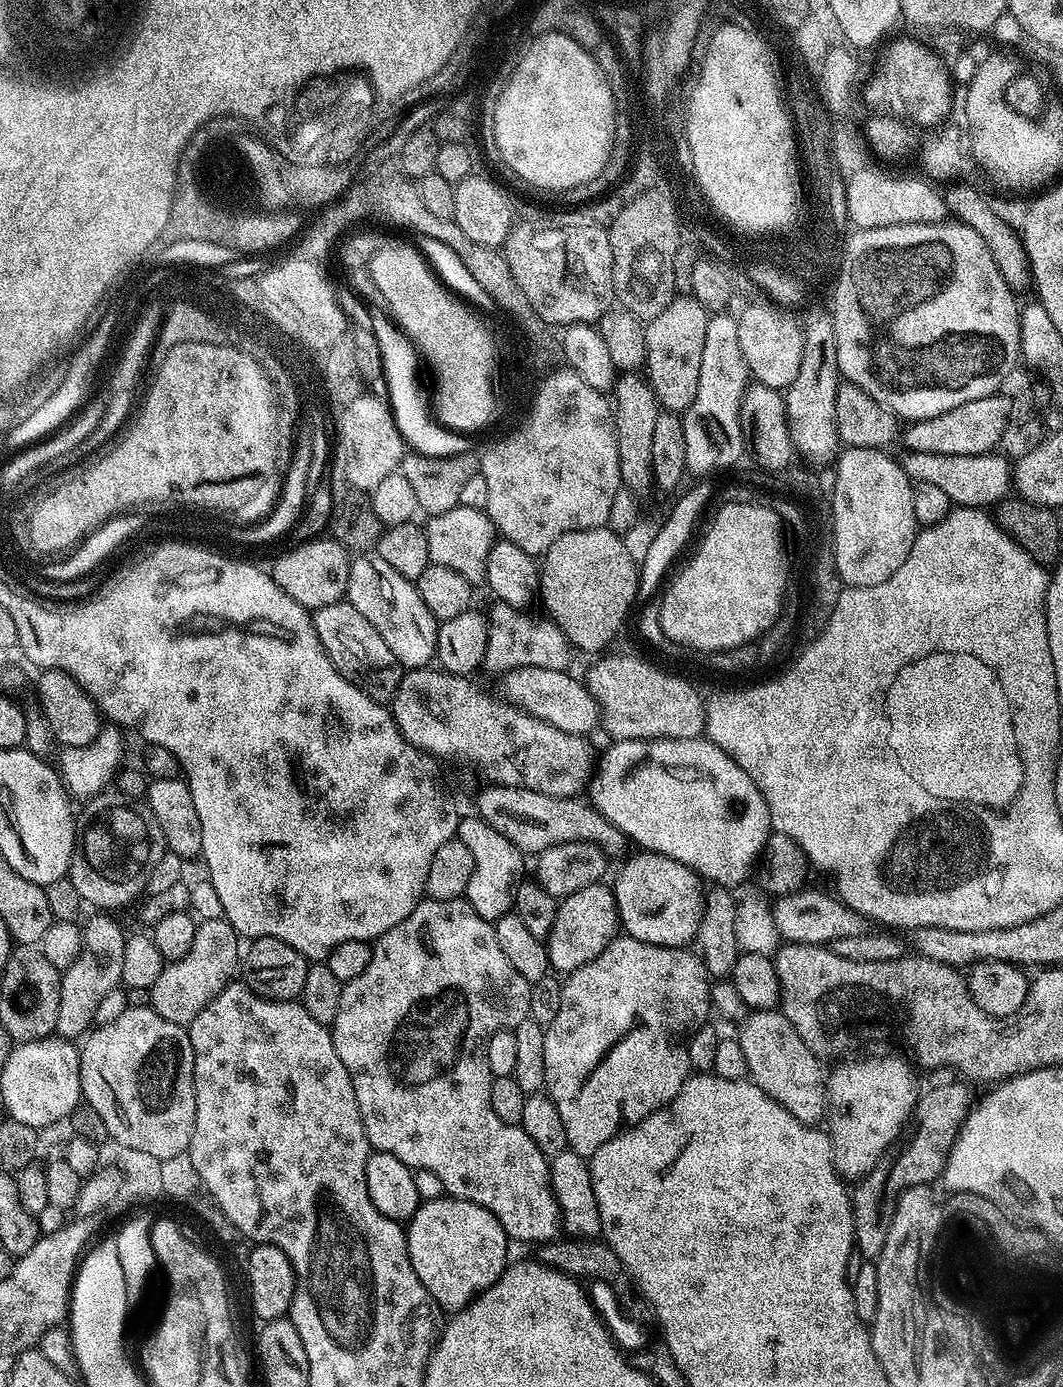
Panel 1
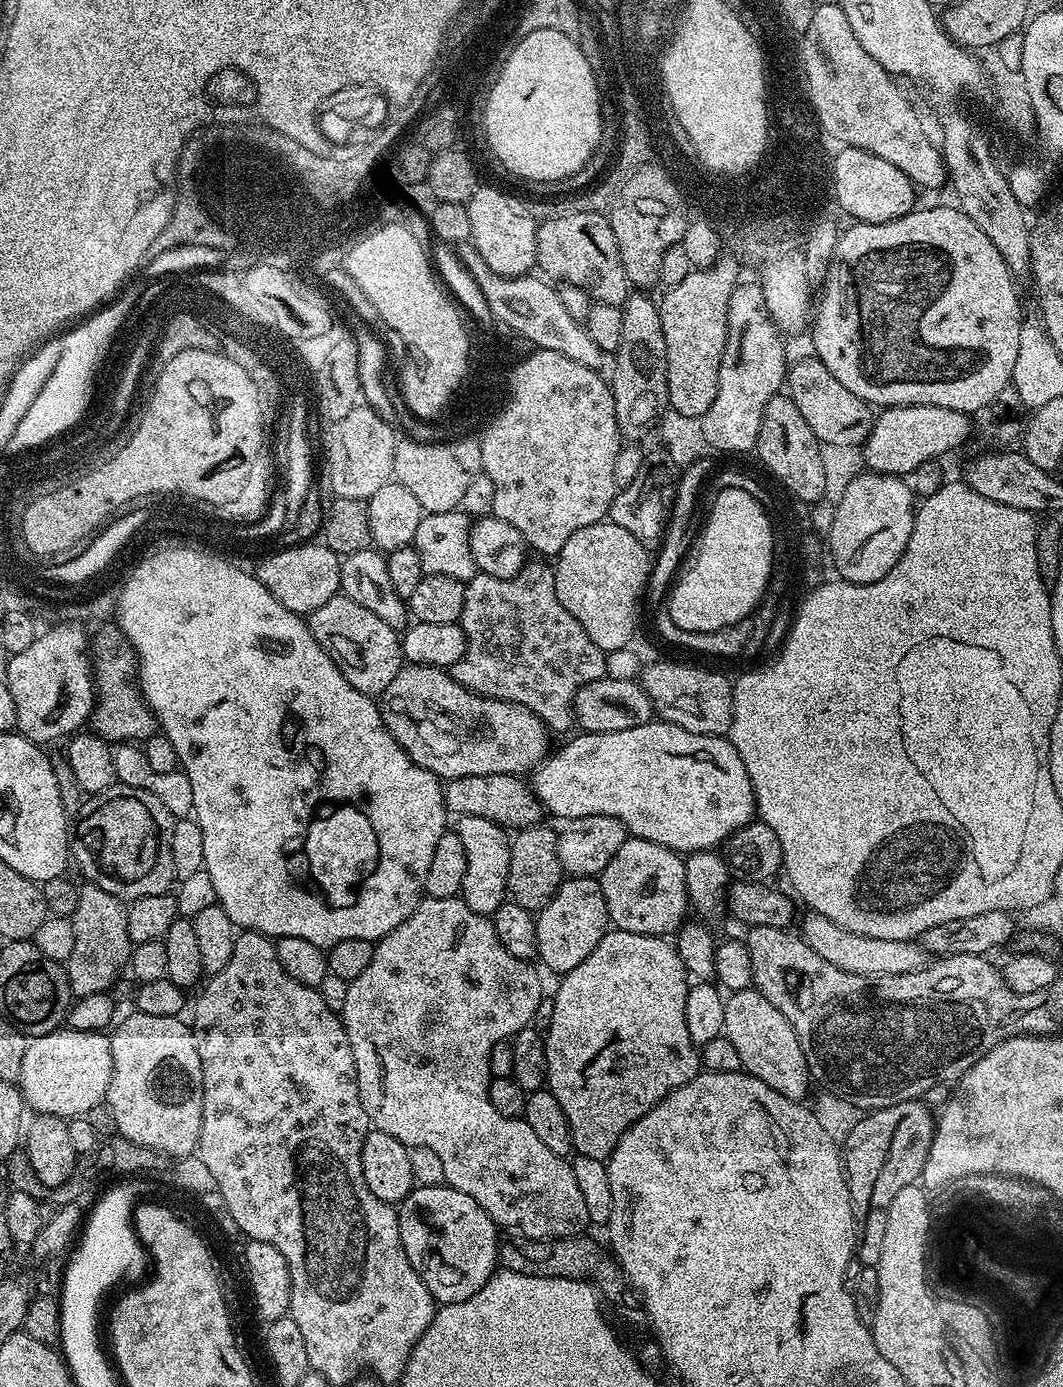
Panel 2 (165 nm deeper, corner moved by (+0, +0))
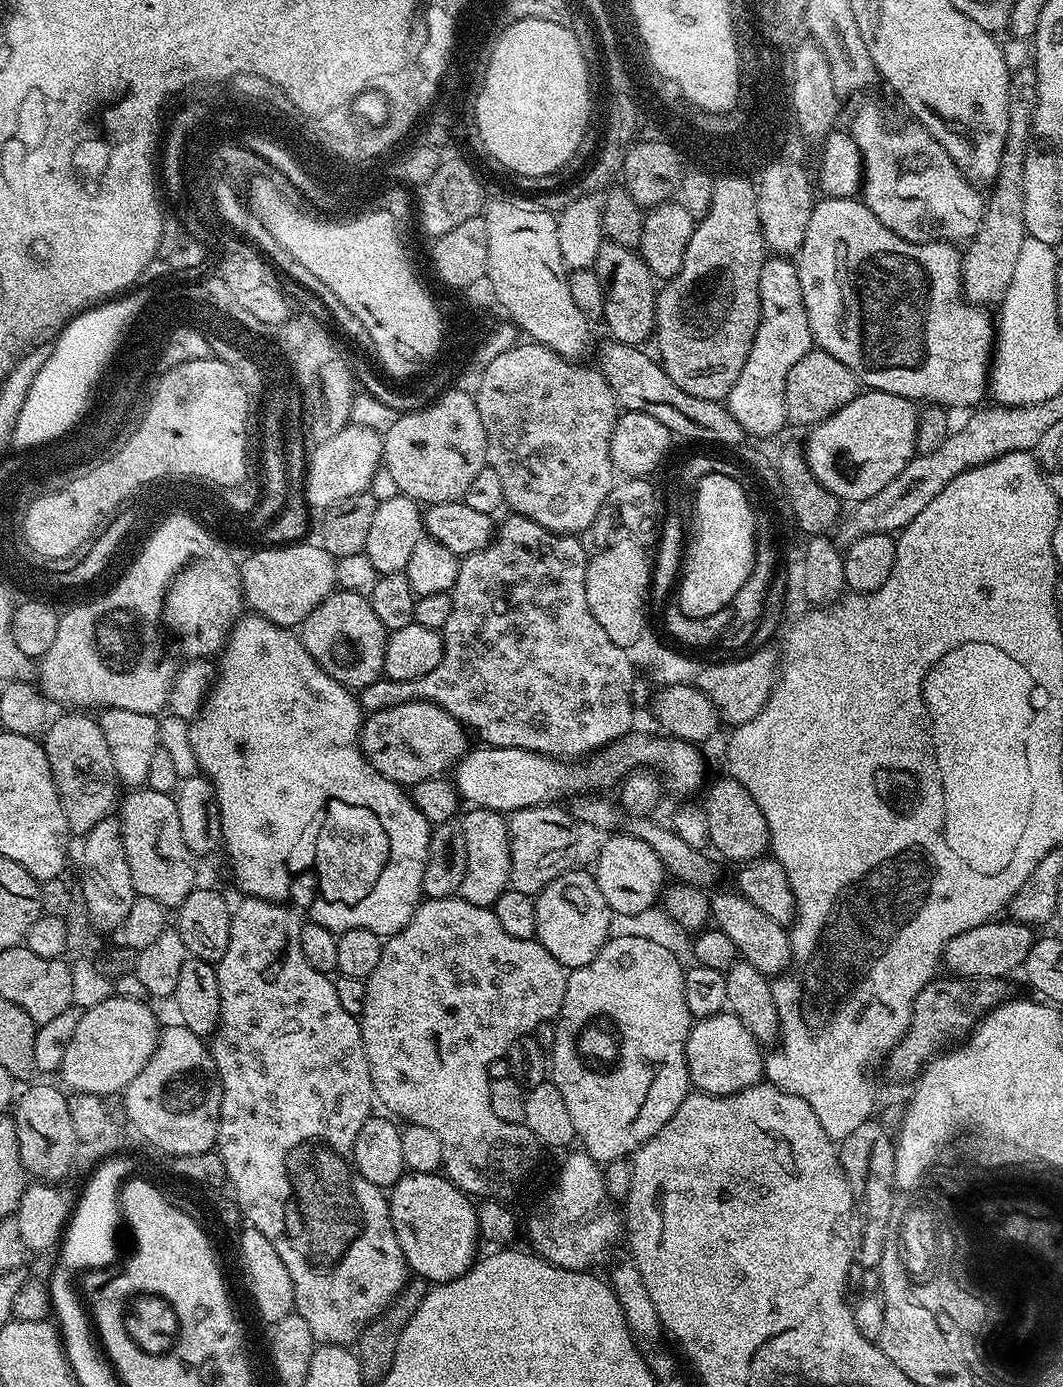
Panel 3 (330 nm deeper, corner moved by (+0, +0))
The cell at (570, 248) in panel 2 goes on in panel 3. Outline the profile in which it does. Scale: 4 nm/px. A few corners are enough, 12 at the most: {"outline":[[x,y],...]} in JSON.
{"outline":[[605,242],[594,271],[607,335],[643,345],[657,277],[639,251]]}

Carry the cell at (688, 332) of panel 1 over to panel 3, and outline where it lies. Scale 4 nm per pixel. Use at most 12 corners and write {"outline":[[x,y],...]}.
{"outline":[[717,179],[656,294],[658,363],[727,401],[760,321],[753,181]]}

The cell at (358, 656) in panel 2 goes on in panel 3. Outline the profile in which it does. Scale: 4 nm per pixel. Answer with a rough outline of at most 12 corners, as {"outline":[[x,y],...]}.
{"outline":[[334,590],[299,625],[349,690],[384,676],[388,629],[367,596]]}

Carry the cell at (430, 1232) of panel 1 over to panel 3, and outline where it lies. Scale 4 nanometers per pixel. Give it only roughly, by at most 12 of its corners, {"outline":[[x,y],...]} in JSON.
{"outline":[[405,1171],[387,1197],[419,1279],[478,1259],[476,1204],[443,1174]]}

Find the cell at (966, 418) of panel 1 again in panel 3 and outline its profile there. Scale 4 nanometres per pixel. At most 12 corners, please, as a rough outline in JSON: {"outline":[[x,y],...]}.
{"outline":[[864,390],[811,425],[804,463],[854,505],[917,455],[918,408]]}

